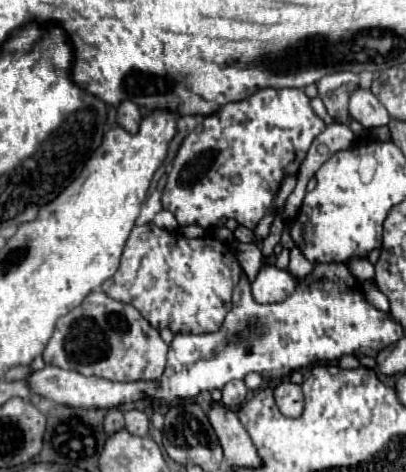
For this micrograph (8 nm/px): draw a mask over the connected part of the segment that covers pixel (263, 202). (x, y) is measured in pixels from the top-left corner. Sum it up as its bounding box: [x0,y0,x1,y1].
[162,87,326,229]

